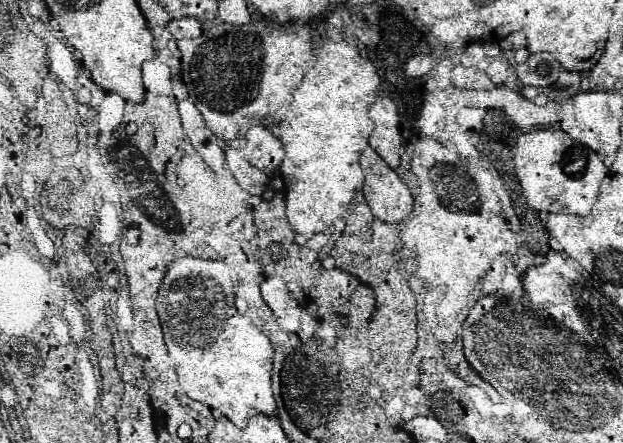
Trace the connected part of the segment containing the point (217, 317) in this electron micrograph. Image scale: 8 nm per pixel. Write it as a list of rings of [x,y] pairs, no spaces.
[[[179,257],[167,263],[161,287],[155,297],[155,311],[163,329],[163,339],[169,351],[173,369],[177,371],[179,385],[185,395],[193,401],[201,401],[207,407],[217,409],[221,415],[229,417],[235,425],[243,427],[253,413],[271,413],[275,409],[271,391],[271,359],[273,345],[269,337],[245,315],[235,309],[233,303],[235,285],[229,277],[229,269],[223,261],[211,261],[201,257]]]

